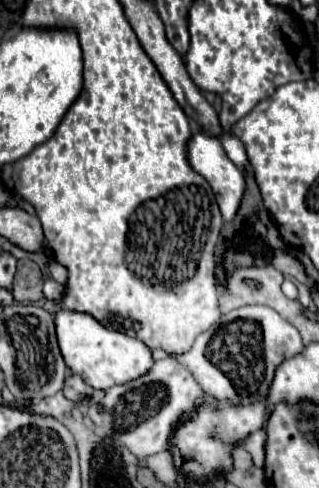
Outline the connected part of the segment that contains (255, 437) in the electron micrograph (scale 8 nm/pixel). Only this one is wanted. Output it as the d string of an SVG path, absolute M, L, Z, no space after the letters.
M261 429L261 431L251 433L247 437L247 441L243 441L243 447L253 455L253 461L257 467L263 467L263 463L265 463L265 439L267 439L267 435Z

